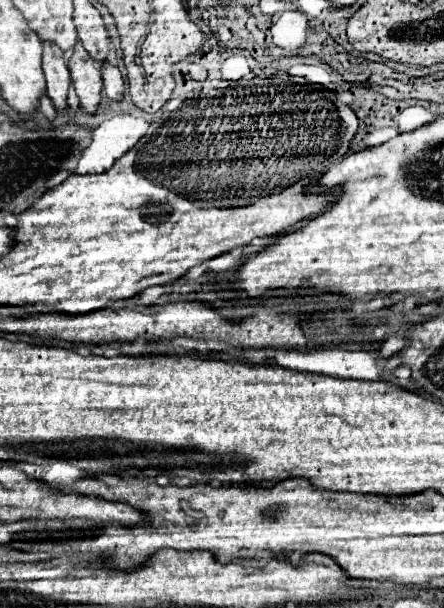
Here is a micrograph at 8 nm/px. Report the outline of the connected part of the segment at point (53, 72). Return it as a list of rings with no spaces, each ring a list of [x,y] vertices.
[[[44,43],[44,57],[42,57],[44,75],[48,81],[48,97],[52,99],[56,109],[66,109],[68,103],[68,89],[70,89],[70,71],[66,65],[66,59],[58,47],[50,47],[50,43]]]

